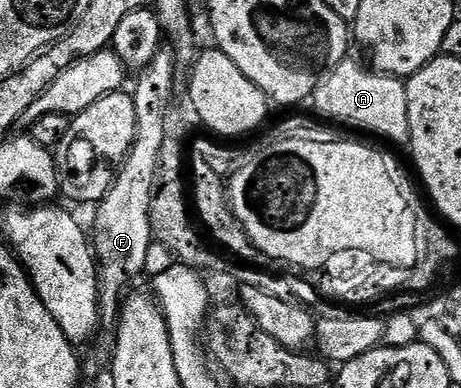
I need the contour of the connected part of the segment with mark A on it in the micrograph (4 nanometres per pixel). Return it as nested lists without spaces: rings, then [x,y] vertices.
[[[345,58],[321,80],[310,97],[311,103],[316,103],[317,110],[321,112],[319,115],[325,121],[337,120],[340,124],[349,124],[352,128],[373,132],[376,136],[385,136],[396,144],[407,145],[412,135],[405,81],[399,76],[385,76],[383,72],[368,66],[363,68],[358,61],[352,59]]]

